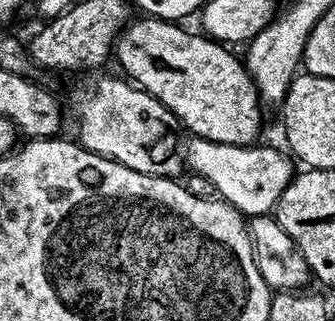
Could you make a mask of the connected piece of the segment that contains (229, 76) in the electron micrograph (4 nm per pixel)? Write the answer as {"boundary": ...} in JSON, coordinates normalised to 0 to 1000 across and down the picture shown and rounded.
{"boundary":[[[421,50],[412,69],[388,65],[349,121],[343,181],[361,190],[364,212],[376,218],[370,227],[421,277],[463,299],[463,312],[484,318],[528,364],[531,383],[567,405],[567,421],[654,449],[758,452],[770,439],[767,414],[779,405],[785,321],[767,302],[767,277],[728,190],[716,178],[704,181],[681,140],[600,100],[573,106],[540,81],[549,78],[454,50]]]}

